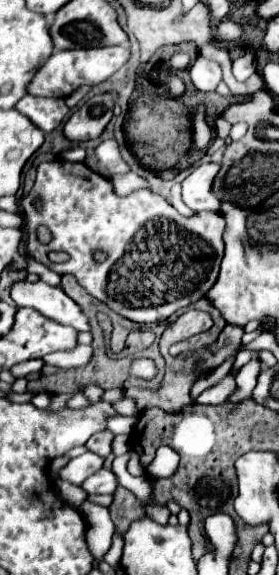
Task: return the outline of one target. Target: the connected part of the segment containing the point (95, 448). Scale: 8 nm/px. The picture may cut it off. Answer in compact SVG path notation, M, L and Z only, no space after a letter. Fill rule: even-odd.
M99 431L99 433L95 433L95 435L89 437L89 441L85 443L85 447L91 453L97 453L99 457L107 457L111 453L111 439L113 439L111 431Z

